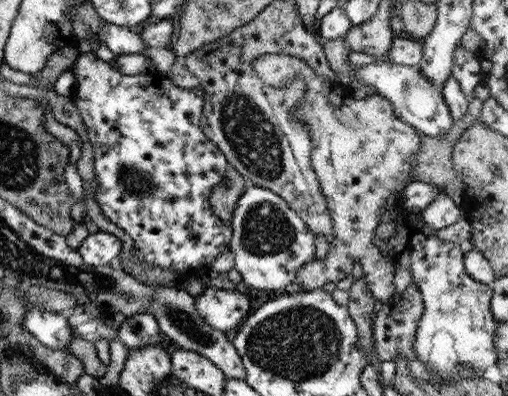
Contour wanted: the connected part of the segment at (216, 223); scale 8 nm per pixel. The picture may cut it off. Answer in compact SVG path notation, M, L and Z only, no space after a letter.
M79 52L75 57L75 62L69 65L69 70L75 72L77 78L77 89L73 93L73 100L77 113L81 117L83 125L86 127L87 139L93 151L93 170L94 180L96 181L95 199L101 214L113 223L118 229L121 229L131 240L131 247L135 251L132 257L138 262L143 263L149 268L167 269L178 276L178 283L182 284L190 278L201 275L204 271L211 269L211 263L223 253L229 250L229 243L232 237L231 225L229 221L222 221L220 217L213 214L212 206L209 204L209 195L213 187L221 183L225 177L225 167L228 167L225 156L217 149L217 146L201 132L199 128L201 120L201 107L203 105L203 90L199 88L185 90L179 88L167 77L162 80L153 80L147 83L147 77L143 77L143 72L137 75L125 75L106 61L97 58L94 52Z

